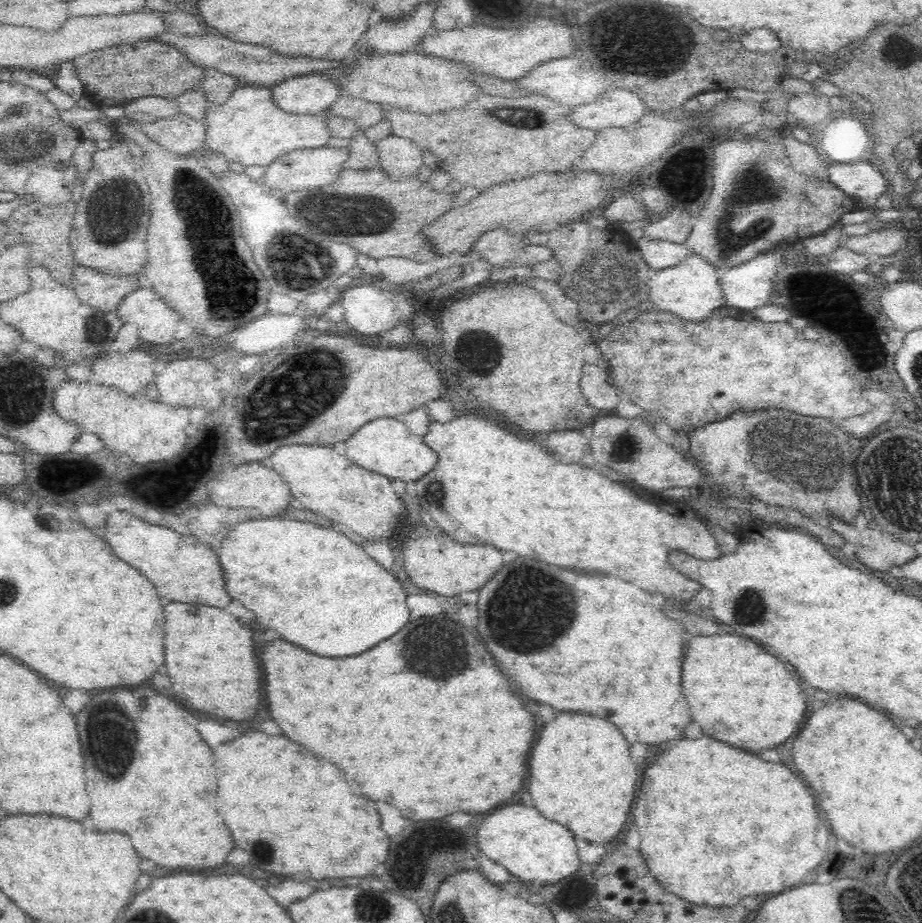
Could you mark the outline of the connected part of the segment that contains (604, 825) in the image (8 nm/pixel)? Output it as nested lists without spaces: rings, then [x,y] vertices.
[[[562,712],[548,722],[530,754],[528,792],[542,816],[568,827],[575,839],[607,845],[616,836],[635,802],[638,768],[628,756],[628,742],[612,722],[592,714]]]

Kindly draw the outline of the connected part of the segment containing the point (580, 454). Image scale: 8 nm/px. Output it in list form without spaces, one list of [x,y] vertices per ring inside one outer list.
[[[564,430],[564,432],[552,432],[544,447],[548,448],[560,462],[570,464],[588,459],[591,450],[589,442],[590,438],[588,439],[581,430]]]

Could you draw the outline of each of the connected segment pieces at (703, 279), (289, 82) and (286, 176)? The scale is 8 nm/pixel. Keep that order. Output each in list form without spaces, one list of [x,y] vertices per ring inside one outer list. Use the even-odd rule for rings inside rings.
[[[692,254],[685,262],[659,270],[658,274],[650,278],[648,300],[652,300],[654,309],[666,311],[672,316],[676,314],[684,321],[706,320],[713,312],[723,309],[726,305],[726,298],[720,287],[720,276],[716,270],[718,267],[707,262],[700,254]]]
[[[324,71],[298,75],[287,78],[272,87],[272,99],[280,109],[292,114],[318,114],[330,109],[332,104],[338,100],[340,94],[338,81],[330,79]]]
[[[321,146],[315,149],[294,150],[278,156],[261,178],[269,191],[276,194],[292,194],[300,190],[315,190],[332,184],[338,174],[342,172],[344,162],[350,156],[350,146],[336,148],[334,146]]]

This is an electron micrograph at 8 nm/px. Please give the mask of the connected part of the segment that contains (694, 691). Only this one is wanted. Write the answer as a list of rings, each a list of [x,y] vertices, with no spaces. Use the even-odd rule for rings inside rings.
[[[734,634],[694,636],[688,642],[682,662],[682,688],[692,710],[692,720],[696,720],[708,736],[750,752],[782,744],[786,738],[798,732],[802,710],[806,712],[806,702],[800,698],[798,680],[788,672],[788,668],[750,638]]]

